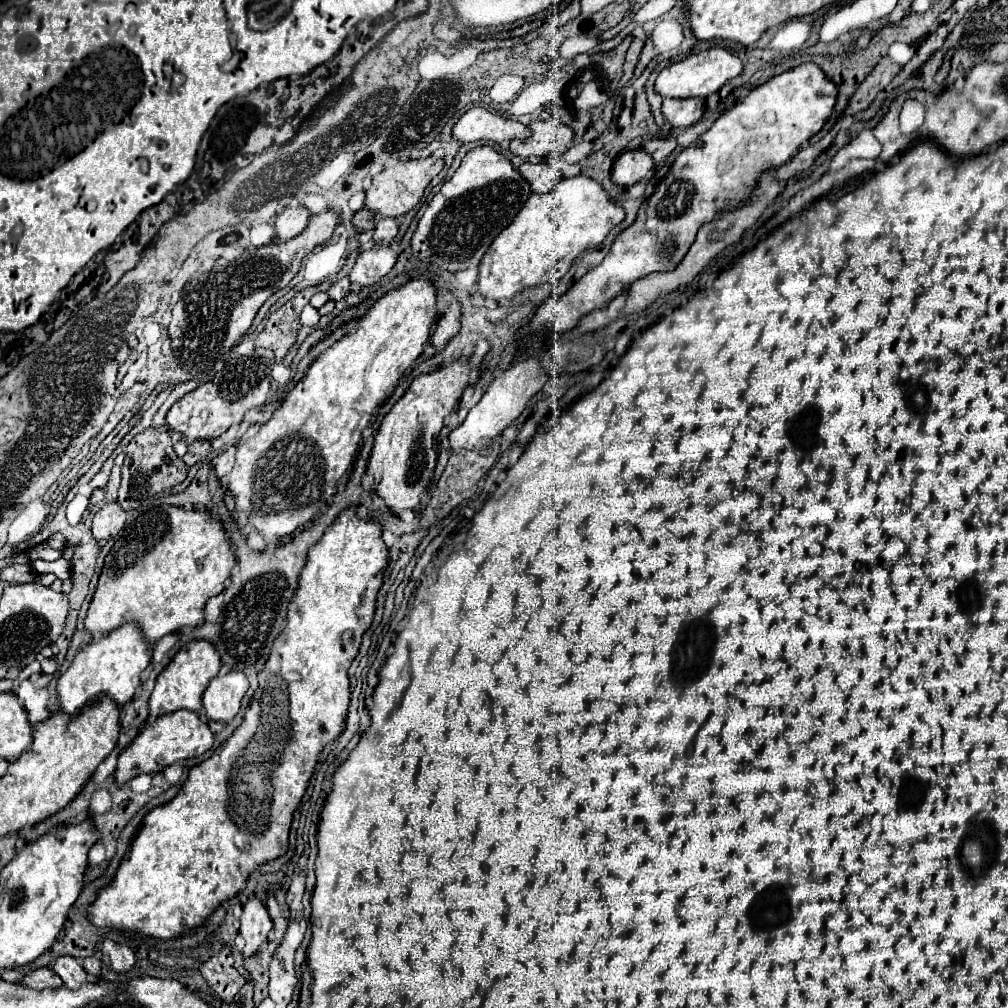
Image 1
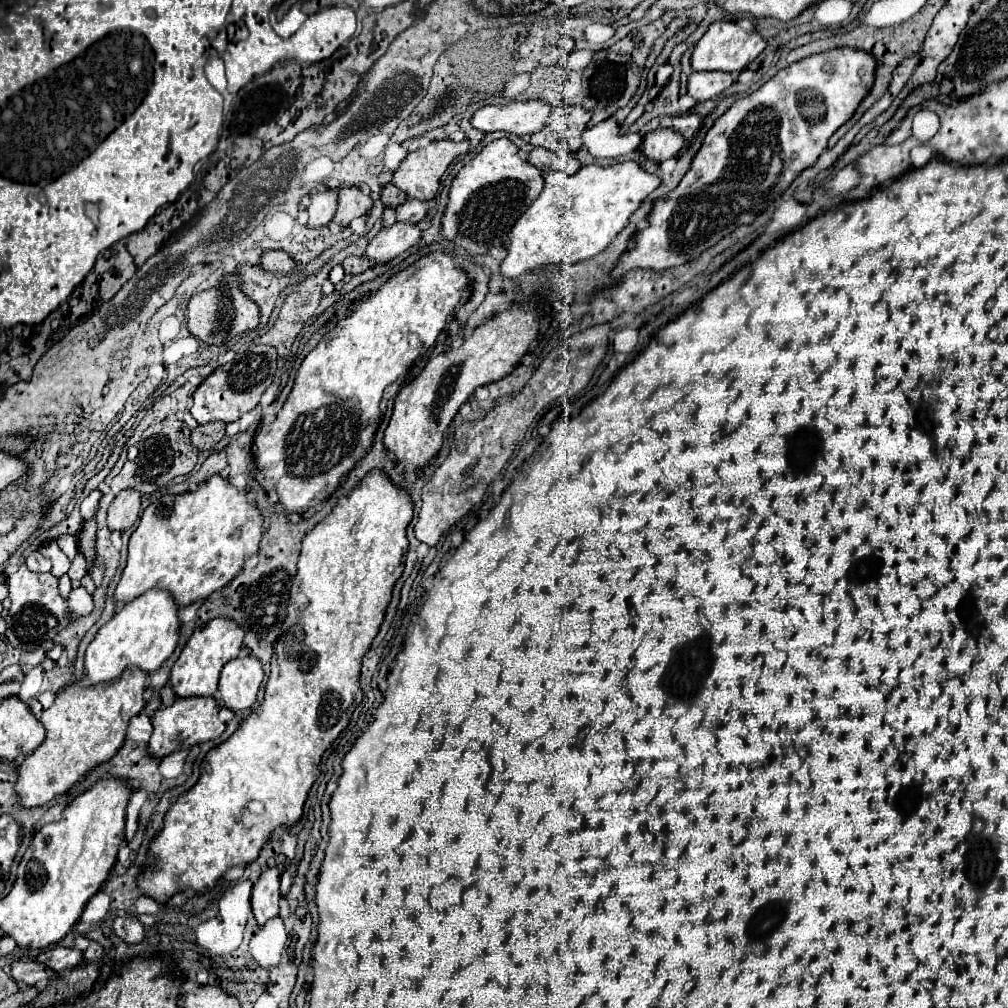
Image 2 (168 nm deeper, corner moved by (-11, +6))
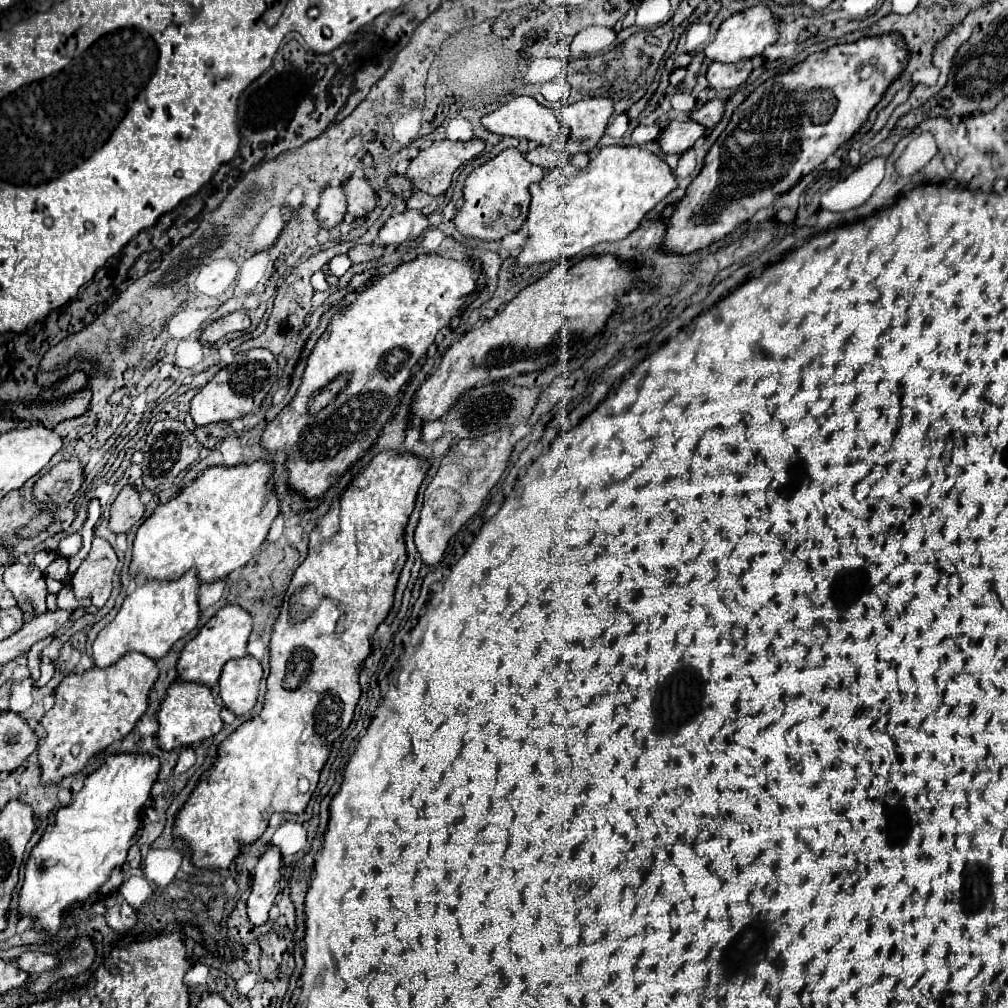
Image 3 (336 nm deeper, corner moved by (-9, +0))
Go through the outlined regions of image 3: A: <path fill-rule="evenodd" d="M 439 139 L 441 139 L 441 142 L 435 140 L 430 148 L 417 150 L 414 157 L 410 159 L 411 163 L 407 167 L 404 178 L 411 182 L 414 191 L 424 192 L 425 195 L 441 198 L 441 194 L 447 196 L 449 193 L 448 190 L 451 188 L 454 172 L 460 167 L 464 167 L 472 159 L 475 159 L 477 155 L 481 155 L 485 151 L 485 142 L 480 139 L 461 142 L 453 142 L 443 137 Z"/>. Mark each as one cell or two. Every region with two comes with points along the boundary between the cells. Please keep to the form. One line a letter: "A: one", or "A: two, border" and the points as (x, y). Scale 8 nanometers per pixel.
A: one

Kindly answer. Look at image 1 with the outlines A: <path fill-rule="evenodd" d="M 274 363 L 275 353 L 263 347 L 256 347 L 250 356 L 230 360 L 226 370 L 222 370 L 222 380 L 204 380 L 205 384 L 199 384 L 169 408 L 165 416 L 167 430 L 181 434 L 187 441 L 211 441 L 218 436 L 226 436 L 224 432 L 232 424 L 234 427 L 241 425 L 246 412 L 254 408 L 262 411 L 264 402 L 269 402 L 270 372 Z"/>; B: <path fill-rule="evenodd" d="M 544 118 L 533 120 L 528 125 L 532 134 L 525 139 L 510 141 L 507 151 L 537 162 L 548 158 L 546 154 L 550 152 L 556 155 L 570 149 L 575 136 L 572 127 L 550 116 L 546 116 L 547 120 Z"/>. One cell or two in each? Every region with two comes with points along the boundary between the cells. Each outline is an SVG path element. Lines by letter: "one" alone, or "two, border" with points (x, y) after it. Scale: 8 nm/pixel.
A: one
B: one

